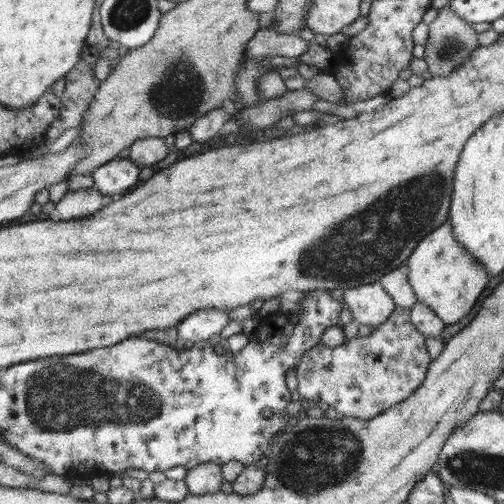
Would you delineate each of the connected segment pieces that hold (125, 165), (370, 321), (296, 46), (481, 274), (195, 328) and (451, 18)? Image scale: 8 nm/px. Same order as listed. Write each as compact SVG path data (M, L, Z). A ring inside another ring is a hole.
M116 158L94 172L96 187L104 194L124 193L140 182L142 166L130 159Z
M380 282L346 289L340 292L339 299L347 304L353 320L357 320L361 325L370 325L372 328L384 323L395 309L392 297Z
M260 28L246 46L246 58L267 57L299 58L308 51L308 42L297 33L278 33L274 29Z
M449 219L417 244L408 257L405 270L417 302L426 304L445 324L462 320L472 310L490 278L486 270L456 242Z
M200 310L196 312L196 316L192 312L192 316L185 318L177 328L180 338L184 341L208 342L208 339L214 334L219 334L230 320L232 312L228 310Z
M444 6L429 24L424 61L433 76L447 76L454 68L461 66L480 46L477 33L470 22L456 16Z

